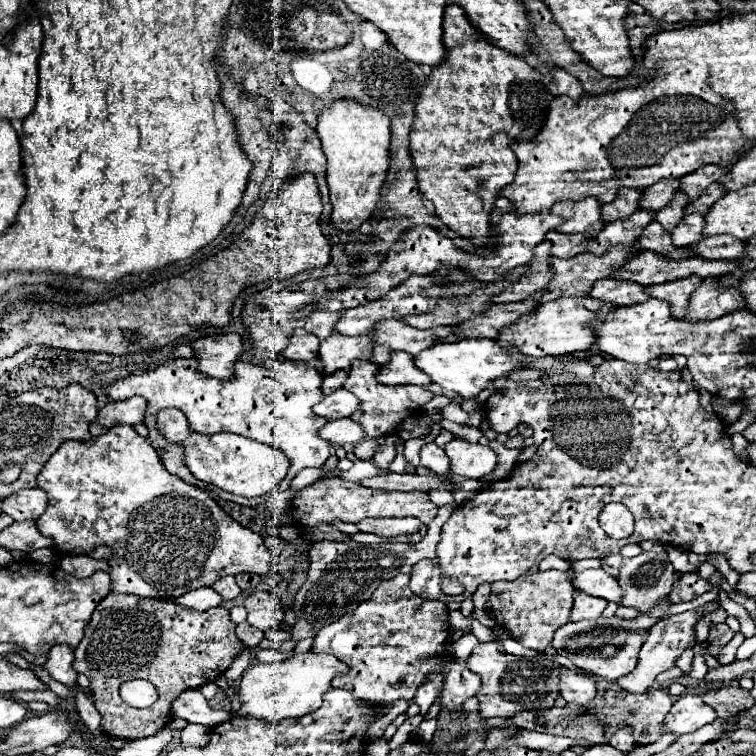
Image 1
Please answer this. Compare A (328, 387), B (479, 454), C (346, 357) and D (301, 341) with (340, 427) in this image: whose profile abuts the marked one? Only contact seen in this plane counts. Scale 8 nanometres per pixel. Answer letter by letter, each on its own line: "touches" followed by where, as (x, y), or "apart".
A: apart
B: apart
C: apart
D: apart

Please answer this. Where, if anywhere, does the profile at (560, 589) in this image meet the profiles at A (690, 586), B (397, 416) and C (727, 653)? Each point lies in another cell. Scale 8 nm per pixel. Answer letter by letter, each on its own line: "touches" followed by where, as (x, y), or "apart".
A: apart
B: apart
C: apart

